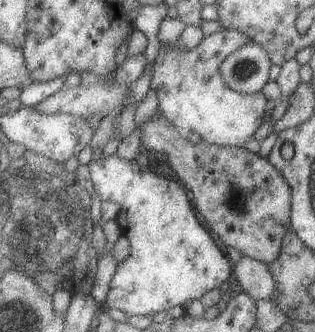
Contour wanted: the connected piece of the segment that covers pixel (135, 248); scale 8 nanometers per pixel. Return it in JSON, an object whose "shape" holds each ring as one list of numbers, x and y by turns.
{"shape":[[117,155,94,157,88,164,95,193,100,200,118,203,122,208,117,217,124,234,132,243,129,258,119,263,112,286,105,303,105,308,115,308,130,316,152,316,161,311,169,311,177,305,184,307,186,303,201,299,207,291,221,287,225,281,231,279,234,266,229,261,211,233,199,221,193,199,189,199,185,185,179,179,161,177,149,169,139,167,135,161,128,162,119,159]]}

